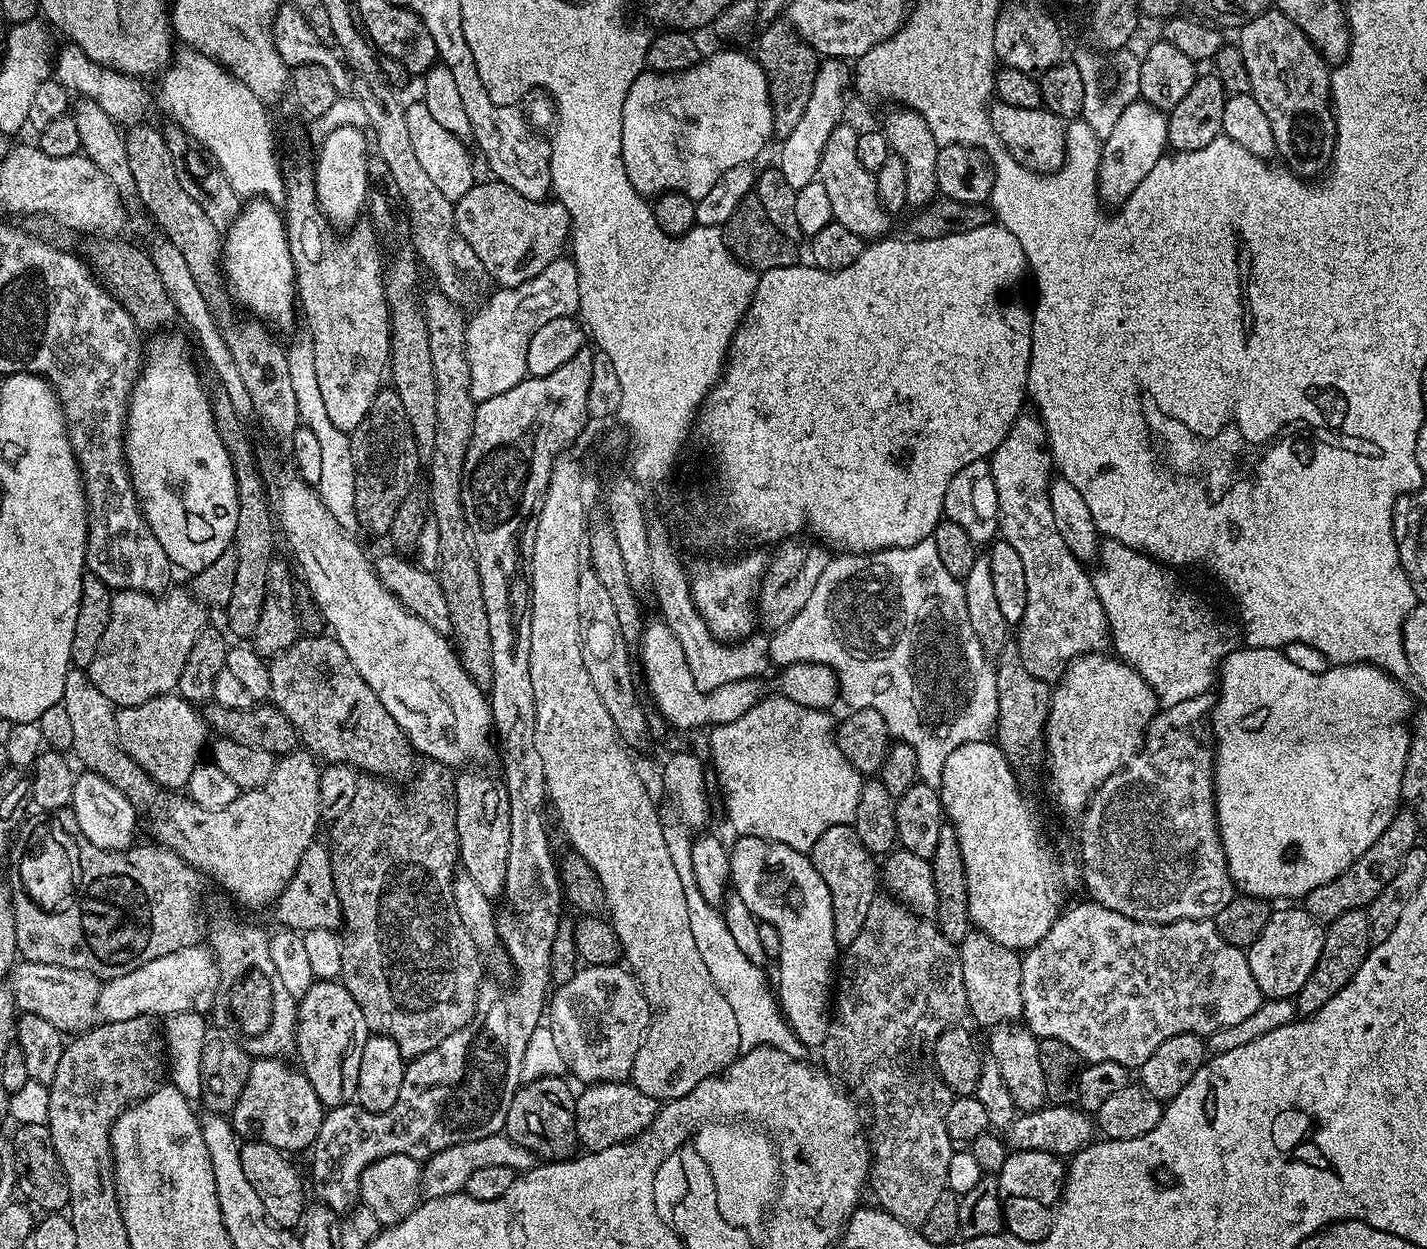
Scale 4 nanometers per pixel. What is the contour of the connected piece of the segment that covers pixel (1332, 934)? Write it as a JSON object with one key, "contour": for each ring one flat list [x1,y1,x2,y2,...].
{"contour":[[1367,911,1347,912,1333,920,1324,928,1324,945,1322,954,1318,954,1318,966,1314,966,1310,978,1306,978,1302,990,1294,997,1297,1009,1301,1013,1311,1014,1317,1012,1326,1002,1330,1002,1330,998,1334,998,1338,990,1351,982,1353,974,1358,970,1358,966,1362,966,1369,951]]}

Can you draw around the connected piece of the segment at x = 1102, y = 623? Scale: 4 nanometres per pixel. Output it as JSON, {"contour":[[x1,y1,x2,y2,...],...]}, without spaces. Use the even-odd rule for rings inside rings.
{"contour":[[1031,415,1018,417,998,450,992,452,990,463,994,490,998,492,999,535,1018,550,1022,570,1026,570,1026,612,1014,643,1034,678,1056,682,1077,656,1100,652,1110,637,1108,619,1092,585,1092,576,1084,573,1085,565,1070,554,1054,526,1048,497,1048,486,1054,479,1048,433,1039,415]]}

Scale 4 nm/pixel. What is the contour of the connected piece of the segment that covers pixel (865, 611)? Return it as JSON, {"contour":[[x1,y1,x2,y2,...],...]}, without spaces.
{"contour":[[931,538,918,542,914,546,906,546,905,548,884,548,881,552,849,552,845,551,843,554,836,554,829,559,826,570,822,570,822,578,818,578,818,586,814,586,814,590,810,593,810,599,807,600,806,606,802,606,802,610,798,610,798,614,794,614,794,618,790,618,790,622,786,627,773,631,769,642,769,658,773,665,785,668,791,664,798,662,814,662,826,666,830,671,836,673,836,681,840,684,841,701,845,700,849,705,849,709,855,710,857,708,869,708,870,710,878,710,878,714,882,714,882,718,886,722,889,733,893,737,899,738,914,748,914,753,917,754,917,770,919,772,919,779,923,783,928,784,932,788,939,789,940,779,942,778,942,770,946,758,950,758,950,750,958,750,958,746,962,746,966,742,984,742,993,735,996,726,996,715,998,714,998,686,996,685,996,670,993,661,990,659,989,653,984,651,982,642,974,634,974,628,970,626,970,616,966,614,966,596,964,594,964,586,961,581,954,578,954,574,949,574,946,571,946,566,942,566,942,561,938,558,938,546,934,546]]}

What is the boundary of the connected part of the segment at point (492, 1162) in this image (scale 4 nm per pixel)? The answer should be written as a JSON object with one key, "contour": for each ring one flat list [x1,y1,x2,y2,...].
{"contour":[[507,1134,494,1136,476,1136,451,1144,441,1152,434,1152,423,1161,420,1170,420,1191,425,1197,449,1196,464,1191,466,1178,474,1174,474,1170,482,1170,482,1166,506,1166,512,1172,523,1174,534,1166,534,1157,526,1146,518,1146]]}

